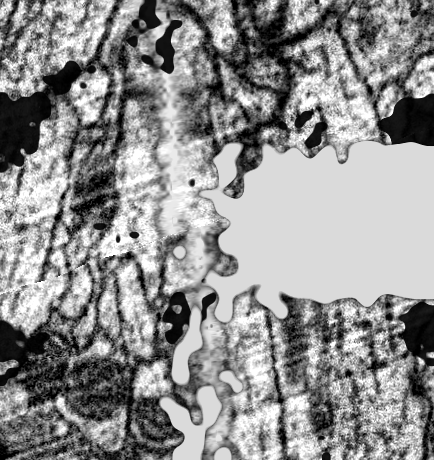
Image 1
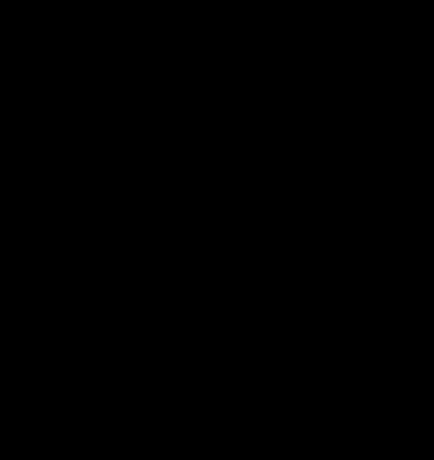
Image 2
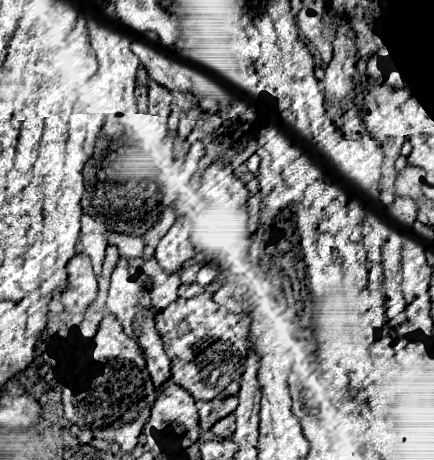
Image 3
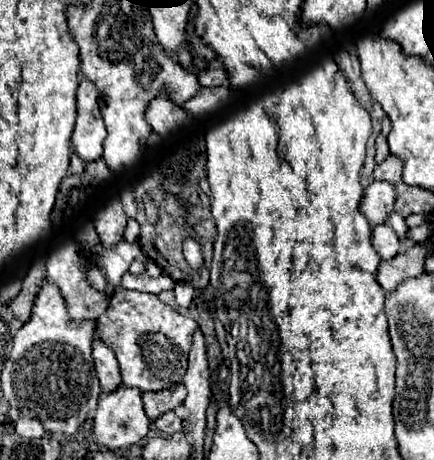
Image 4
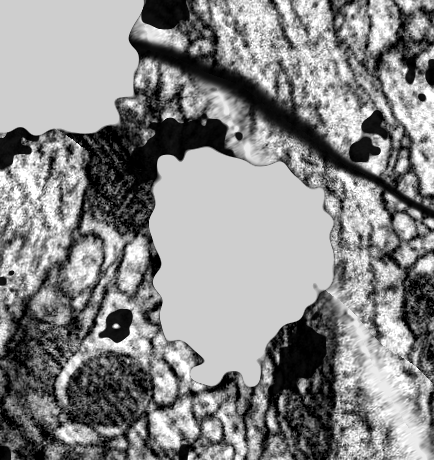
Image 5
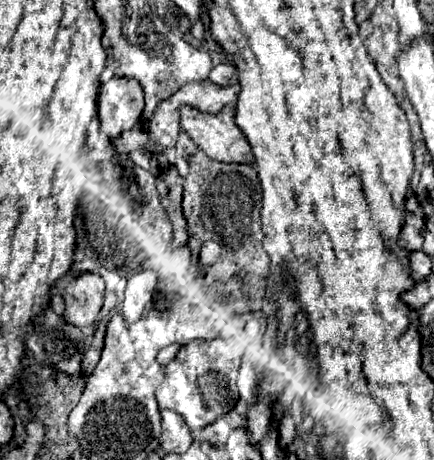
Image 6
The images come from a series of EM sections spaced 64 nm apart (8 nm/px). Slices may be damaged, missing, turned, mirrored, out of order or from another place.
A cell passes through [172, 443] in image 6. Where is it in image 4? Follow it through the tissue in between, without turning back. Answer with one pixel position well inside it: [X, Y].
[106, 362]

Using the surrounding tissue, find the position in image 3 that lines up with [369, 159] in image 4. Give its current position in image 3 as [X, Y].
[386, 178]

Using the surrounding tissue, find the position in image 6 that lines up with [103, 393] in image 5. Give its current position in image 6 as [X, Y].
[112, 434]

